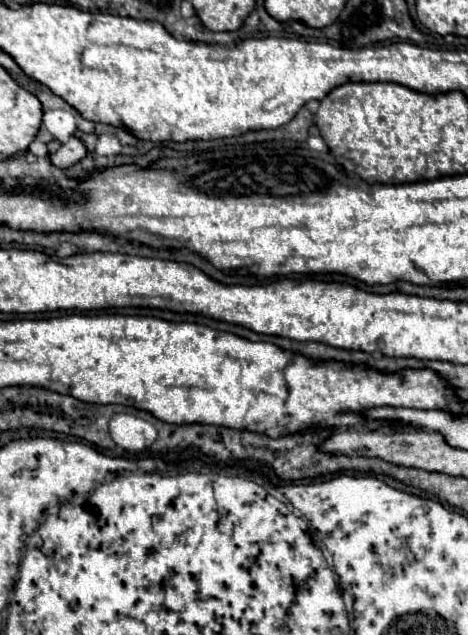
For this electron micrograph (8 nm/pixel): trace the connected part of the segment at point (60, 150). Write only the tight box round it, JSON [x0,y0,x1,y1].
[47,136,87,170]

